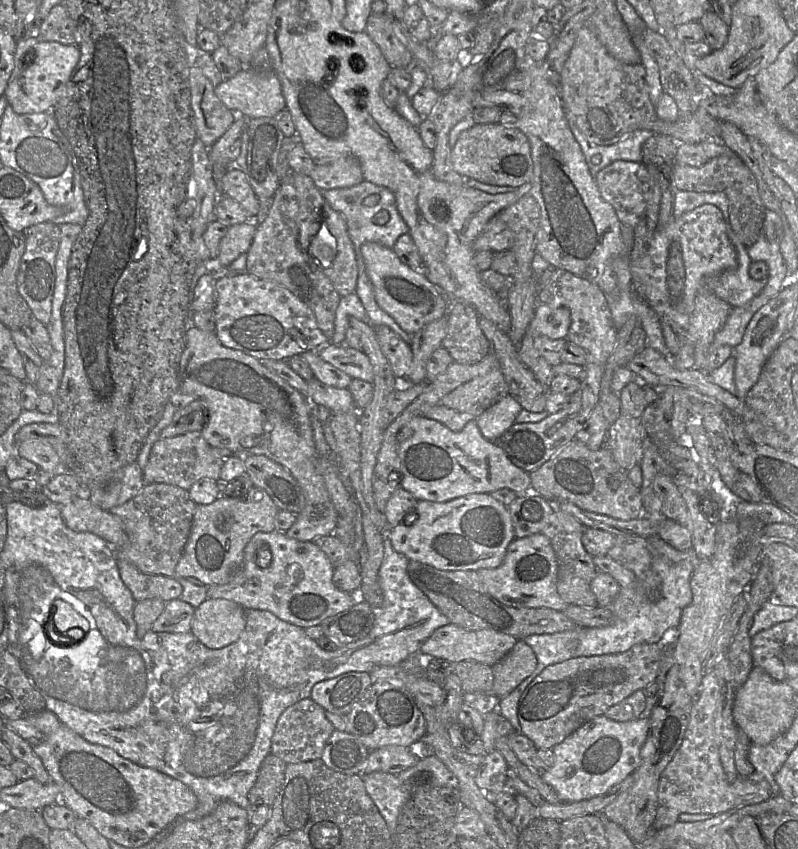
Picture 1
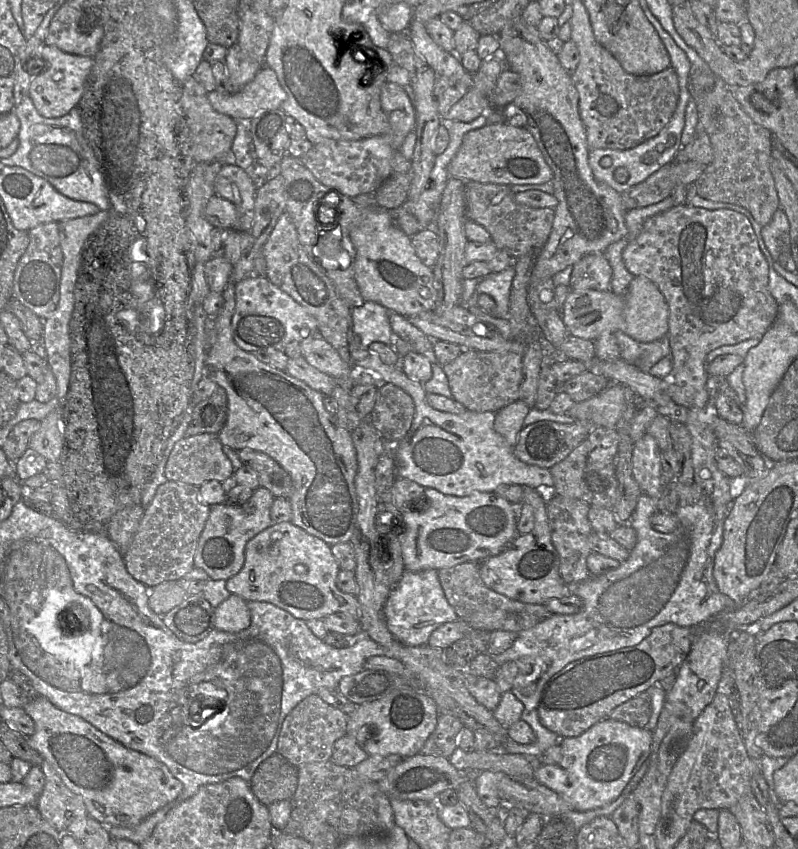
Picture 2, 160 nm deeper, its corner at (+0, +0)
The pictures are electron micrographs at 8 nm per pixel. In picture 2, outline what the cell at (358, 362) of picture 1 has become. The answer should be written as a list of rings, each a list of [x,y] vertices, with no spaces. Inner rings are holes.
[[[362,350],[352,366],[353,376],[359,371],[374,372],[384,383],[401,388],[414,401],[415,415],[411,428],[407,435],[391,448],[397,477],[452,496],[468,496],[473,492],[491,493],[499,486],[507,484],[552,490],[554,481],[550,470],[520,461],[514,455],[513,447],[495,431],[496,412],[466,410],[461,414],[452,414],[435,410],[427,403],[423,384],[410,379],[400,366],[384,364],[369,350]]]

